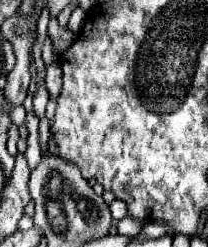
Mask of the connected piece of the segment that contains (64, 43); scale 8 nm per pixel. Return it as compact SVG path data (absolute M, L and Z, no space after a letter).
M51 18L47 34L51 36L53 48L61 48L61 50L63 50L63 48L67 48L67 46L73 42L73 38L75 38L75 34L71 34L71 32L69 32L69 30L65 30L63 26L59 26L57 18Z

